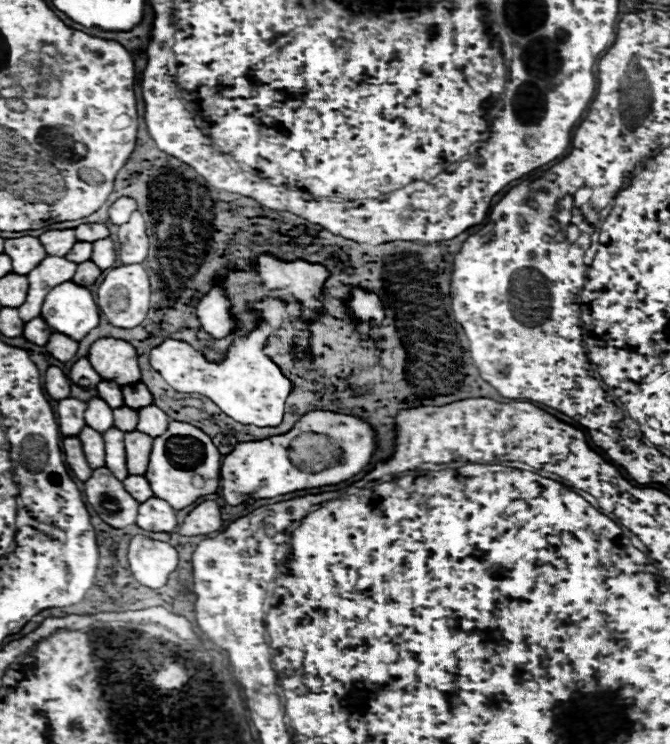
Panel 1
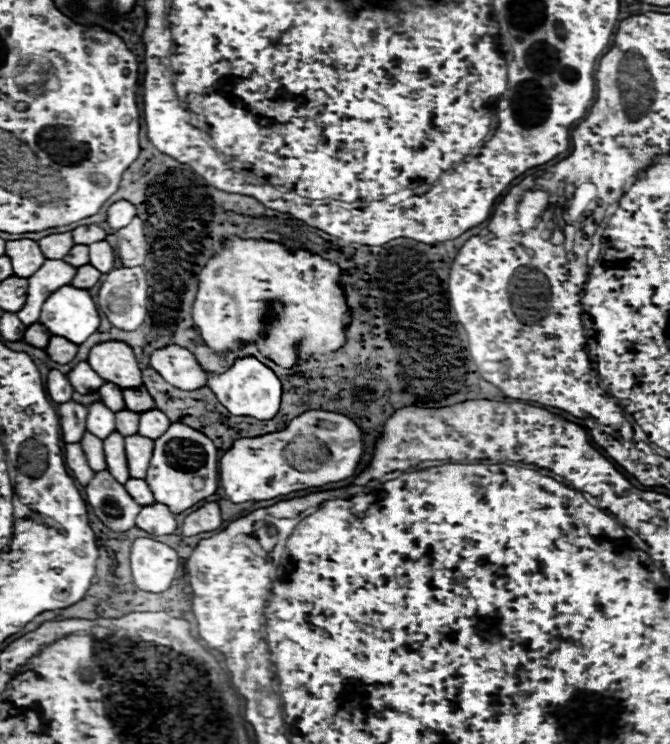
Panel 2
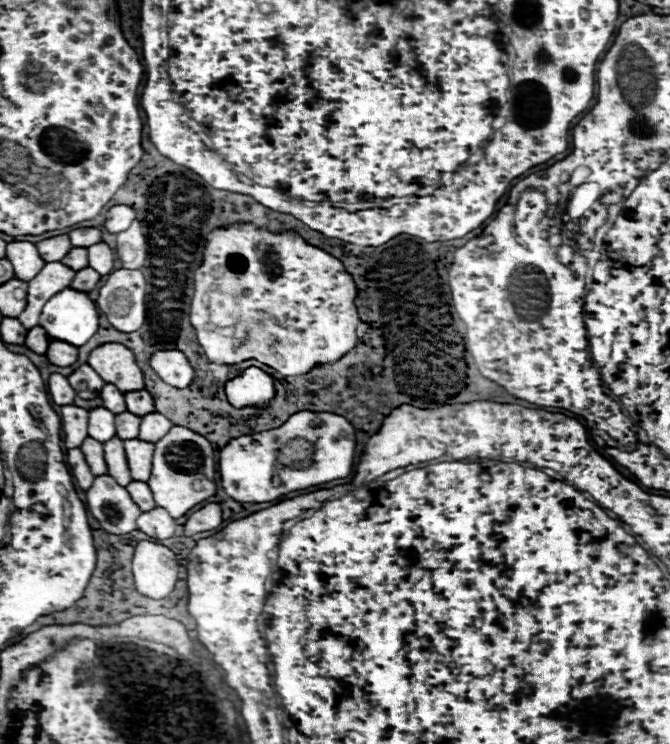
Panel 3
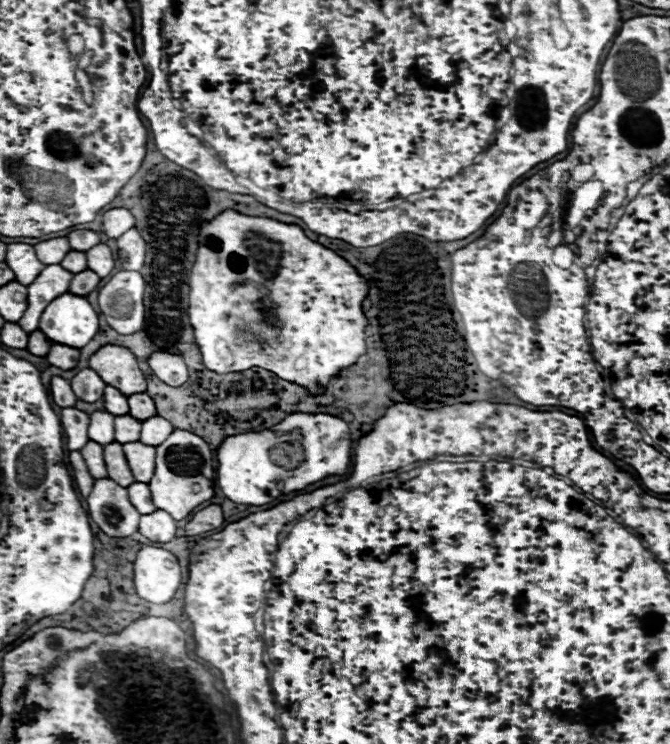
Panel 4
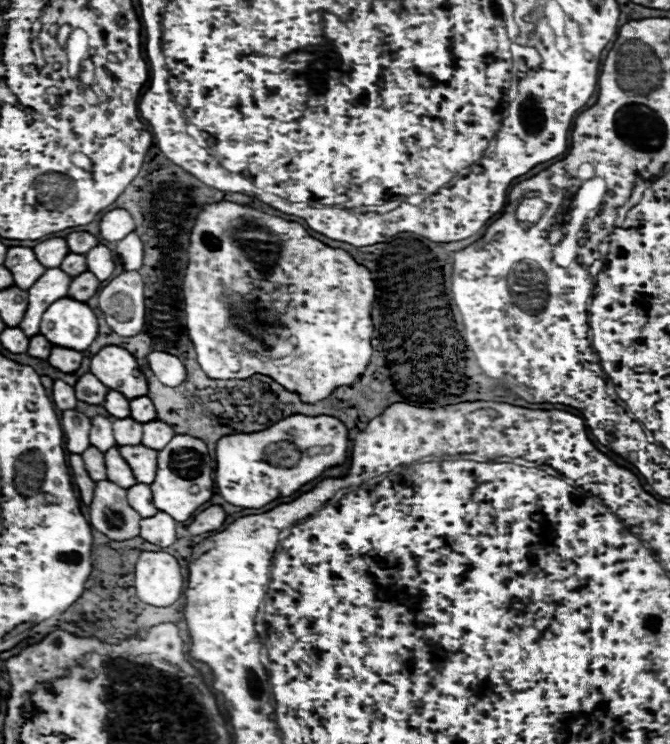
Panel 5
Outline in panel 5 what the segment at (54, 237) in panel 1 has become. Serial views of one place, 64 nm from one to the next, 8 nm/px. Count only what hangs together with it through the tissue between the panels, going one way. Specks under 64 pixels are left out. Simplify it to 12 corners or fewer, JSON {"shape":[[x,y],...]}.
{"shape":[[64,238],[34,246],[44,268],[56,268],[70,252]]}

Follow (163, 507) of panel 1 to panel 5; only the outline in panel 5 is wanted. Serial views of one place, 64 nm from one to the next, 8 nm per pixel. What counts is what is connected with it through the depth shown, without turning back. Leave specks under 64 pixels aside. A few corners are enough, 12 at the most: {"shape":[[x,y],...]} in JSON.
{"shape":[[168,514],[142,518],[140,536],[158,546],[176,542]]}

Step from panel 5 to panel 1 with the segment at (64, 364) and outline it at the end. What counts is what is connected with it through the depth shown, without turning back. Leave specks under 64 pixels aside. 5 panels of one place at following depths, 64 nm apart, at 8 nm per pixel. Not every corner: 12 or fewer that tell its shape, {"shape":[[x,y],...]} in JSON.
{"shape":[[52,332],[46,348],[56,360],[68,362],[78,342]]}

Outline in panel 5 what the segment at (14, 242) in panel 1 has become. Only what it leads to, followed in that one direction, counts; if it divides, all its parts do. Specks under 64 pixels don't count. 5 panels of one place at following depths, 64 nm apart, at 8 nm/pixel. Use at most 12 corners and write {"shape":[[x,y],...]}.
{"shape":[[10,246],[4,266],[14,284],[28,290],[44,266],[32,248]]}

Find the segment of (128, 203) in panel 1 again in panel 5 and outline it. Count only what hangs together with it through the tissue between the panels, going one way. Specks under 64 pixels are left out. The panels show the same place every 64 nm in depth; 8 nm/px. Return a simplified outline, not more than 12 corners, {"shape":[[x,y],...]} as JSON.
{"shape":[[122,208],[106,212],[100,234],[110,242],[134,230],[134,218]]}

